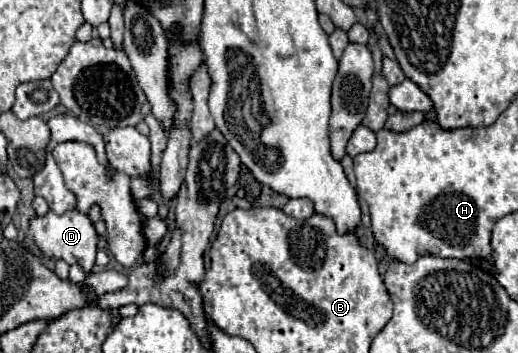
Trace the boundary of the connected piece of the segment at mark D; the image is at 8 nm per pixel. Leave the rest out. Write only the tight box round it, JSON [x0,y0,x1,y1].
[28,211,98,275]

